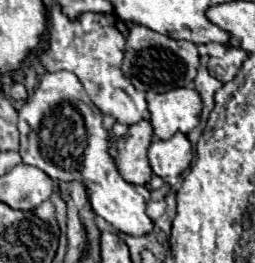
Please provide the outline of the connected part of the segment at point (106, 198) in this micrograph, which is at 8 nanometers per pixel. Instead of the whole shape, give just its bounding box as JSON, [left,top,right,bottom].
[18,71,152,235]

